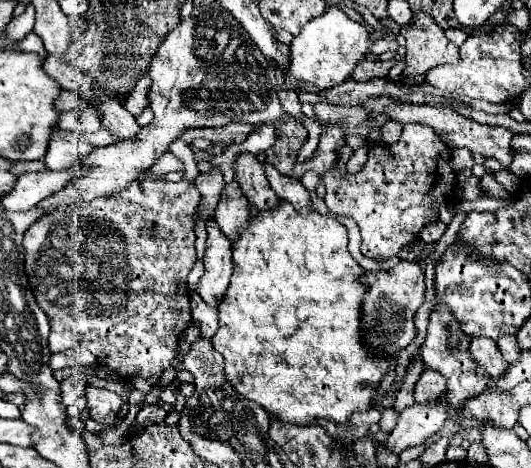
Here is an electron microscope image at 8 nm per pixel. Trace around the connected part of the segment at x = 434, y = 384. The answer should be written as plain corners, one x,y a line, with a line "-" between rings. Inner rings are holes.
423,366
423,374
415,382
415,402
421,404
437,400
441,394
445,394
445,390
447,390
447,380
439,376
439,372
427,370
427,366

